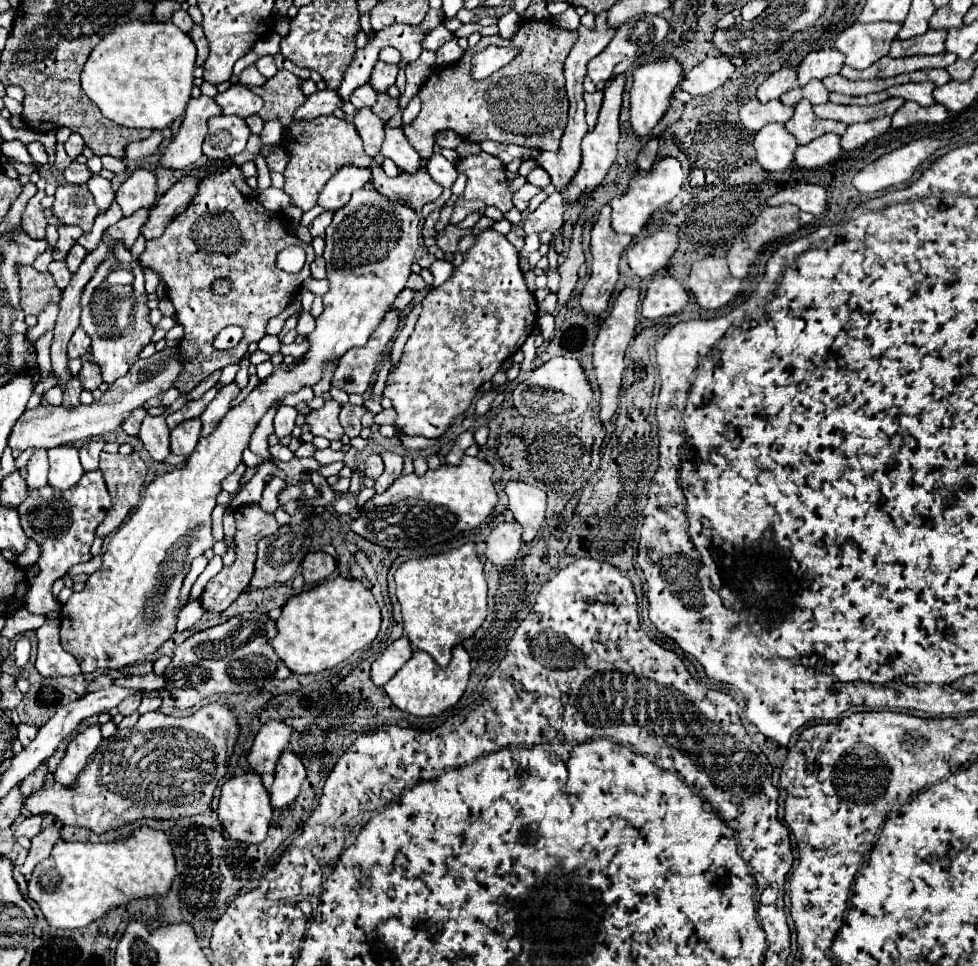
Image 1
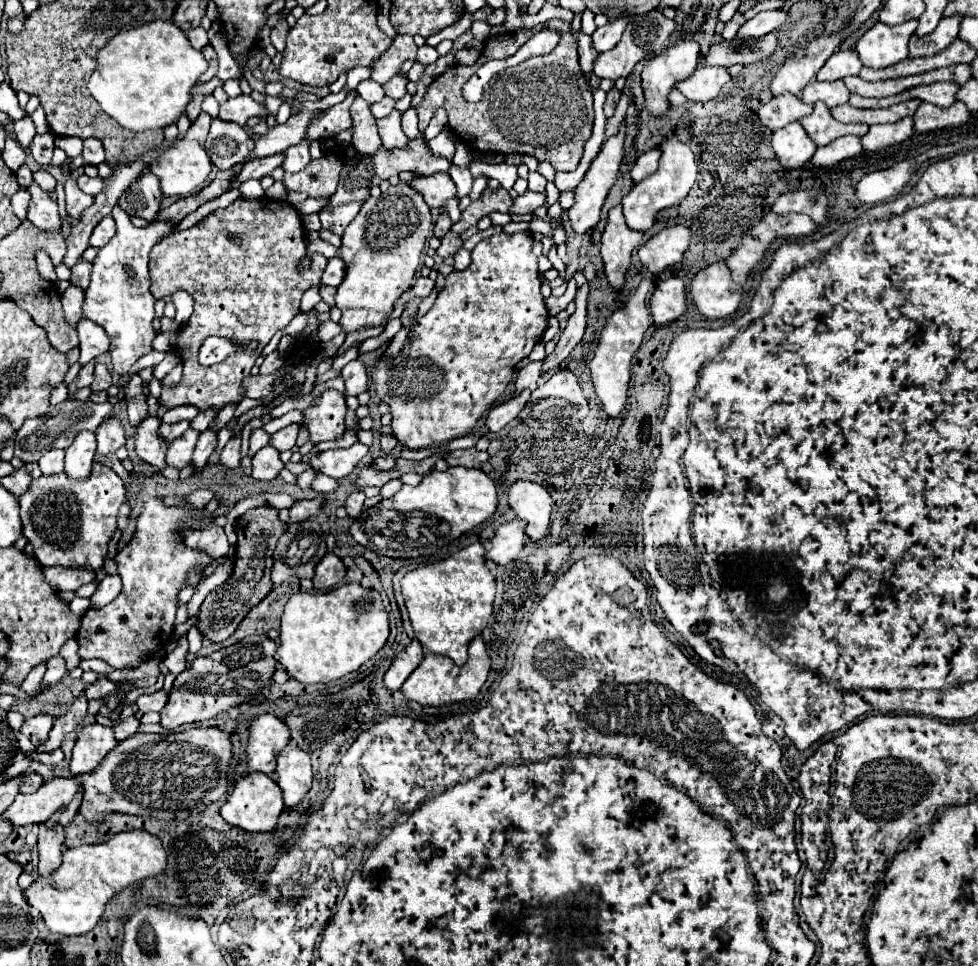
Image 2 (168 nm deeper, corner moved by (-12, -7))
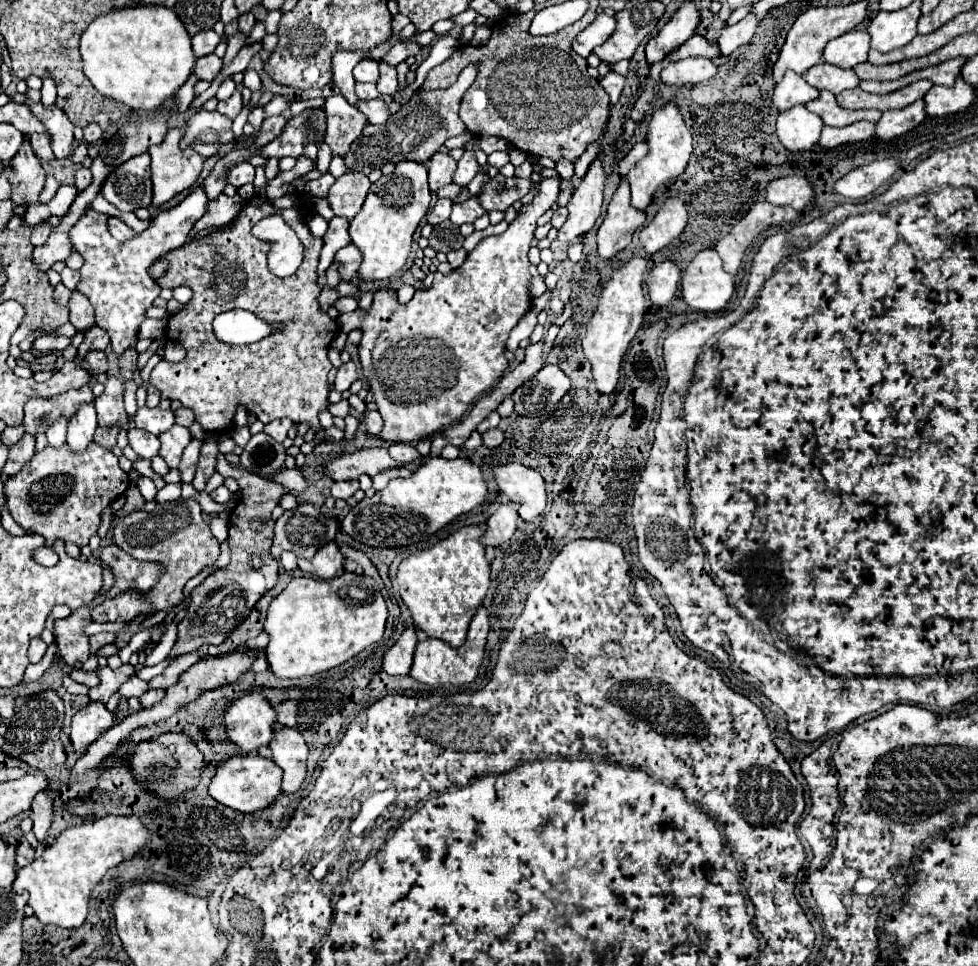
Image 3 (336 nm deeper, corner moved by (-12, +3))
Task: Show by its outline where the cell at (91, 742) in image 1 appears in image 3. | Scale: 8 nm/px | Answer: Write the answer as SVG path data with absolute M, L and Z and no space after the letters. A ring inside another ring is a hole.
M89 702L87 706L83 706L71 720L69 736L75 750L81 752L89 748L89 744L93 744L103 732L109 730L113 720L115 716L101 702Z

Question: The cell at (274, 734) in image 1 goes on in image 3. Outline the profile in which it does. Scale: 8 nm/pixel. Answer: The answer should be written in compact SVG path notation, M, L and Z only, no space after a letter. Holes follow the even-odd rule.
M259 692L237 698L223 714L227 738L247 754L269 744L273 722L275 710Z

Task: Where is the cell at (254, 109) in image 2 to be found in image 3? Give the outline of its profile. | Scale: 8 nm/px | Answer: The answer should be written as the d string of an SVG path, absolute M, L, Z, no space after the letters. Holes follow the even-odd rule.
M235 90L235 94L231 98L227 98L227 100L217 104L217 112L221 112L223 116L227 116L231 120L241 112L241 108L243 108L243 100L241 100L241 92L239 90Z

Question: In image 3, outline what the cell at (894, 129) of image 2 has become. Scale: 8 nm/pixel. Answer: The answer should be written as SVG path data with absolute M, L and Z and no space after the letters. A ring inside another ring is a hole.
M917 100L911 106L905 106L901 110L883 112L881 120L877 122L875 134L881 140L891 140L891 138L897 138L897 136L909 132L917 124L921 124L923 118L925 118L925 102Z

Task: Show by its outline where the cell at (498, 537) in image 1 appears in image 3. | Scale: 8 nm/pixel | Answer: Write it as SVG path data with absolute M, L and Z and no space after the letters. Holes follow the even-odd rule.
M501 504L487 520L487 532L481 536L485 546L501 546L509 542L513 532L517 530L517 504Z

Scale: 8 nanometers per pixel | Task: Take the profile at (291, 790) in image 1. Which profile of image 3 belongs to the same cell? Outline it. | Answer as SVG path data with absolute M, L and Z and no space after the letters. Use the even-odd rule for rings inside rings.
M283 726L273 732L273 742L269 742L273 760L283 768L283 792L297 792L305 780L305 762L307 762L307 744L299 730Z

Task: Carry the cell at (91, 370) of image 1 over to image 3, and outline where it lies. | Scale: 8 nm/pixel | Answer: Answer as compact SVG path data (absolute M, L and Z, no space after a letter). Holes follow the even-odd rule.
M103 350L87 352L87 354L85 354L85 360L89 362L89 366L91 366L95 372L107 372L107 356L105 356Z

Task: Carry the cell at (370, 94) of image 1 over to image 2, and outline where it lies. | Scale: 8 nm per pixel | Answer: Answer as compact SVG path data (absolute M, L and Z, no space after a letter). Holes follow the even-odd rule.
M363 80L363 82L357 86L357 92L359 92L359 96L361 96L367 104L377 104L377 100L383 100L383 96L385 96L381 84L371 82L371 80Z

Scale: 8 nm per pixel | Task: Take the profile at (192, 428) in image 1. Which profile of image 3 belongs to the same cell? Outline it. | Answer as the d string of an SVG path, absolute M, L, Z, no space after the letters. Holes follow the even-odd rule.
M171 426L165 434L159 436L161 440L161 448L159 448L159 456L167 462L169 468L177 468L181 462L181 454L185 450L185 446L191 442L191 434L185 426Z

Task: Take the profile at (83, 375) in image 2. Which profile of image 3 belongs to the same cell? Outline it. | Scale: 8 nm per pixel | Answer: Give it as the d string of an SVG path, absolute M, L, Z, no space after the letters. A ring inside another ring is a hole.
M93 324L91 328L85 330L85 340L79 346L79 356L83 358L83 354L87 354L89 350L105 350L109 346L109 336L105 330L101 330L97 324Z

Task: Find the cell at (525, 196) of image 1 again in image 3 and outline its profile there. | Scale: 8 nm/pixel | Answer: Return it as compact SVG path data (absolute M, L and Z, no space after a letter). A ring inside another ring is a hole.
M497 174L487 184L483 184L477 198L485 212L491 212L491 210L505 212L513 202L521 200L531 186L533 186L531 180L523 180L515 176L505 178L503 174Z

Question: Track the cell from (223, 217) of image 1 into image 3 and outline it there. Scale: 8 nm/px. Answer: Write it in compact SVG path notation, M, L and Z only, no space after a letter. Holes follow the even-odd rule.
M306 203L301 207L305 211L293 208L279 210L305 246L303 264L289 278L279 278L269 272L269 246L251 234L255 222L265 218L265 214L271 214L267 204L261 208L245 206L231 230L215 230L199 242L189 240L185 246L165 256L169 260L169 270L161 280L157 280L159 286L189 286L193 290L189 304L175 312L167 322L169 340L183 344L187 358L177 364L167 362L167 374L155 374L155 368L149 382L161 390L163 398L175 398L185 408L191 408L195 412L195 420L205 432L227 430L239 406L263 424L269 424L275 418L289 418L299 424L309 422L311 426L317 426L319 410L329 406L327 394L331 386L327 384L327 374L331 370L331 362L327 358L327 348L339 328L337 322L321 310L317 300L321 292L321 286L317 284L317 264L323 240L311 236L307 224L309 209ZM233 308L249 310L269 324L281 324L279 334L269 334L249 346L219 342L213 336L211 322L217 314ZM301 348L309 348L309 354L299 354L297 350Z

